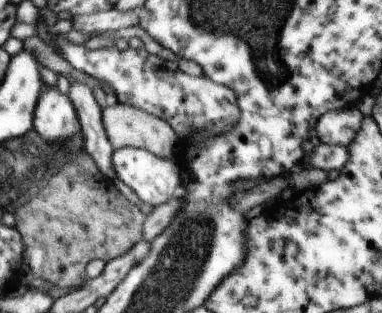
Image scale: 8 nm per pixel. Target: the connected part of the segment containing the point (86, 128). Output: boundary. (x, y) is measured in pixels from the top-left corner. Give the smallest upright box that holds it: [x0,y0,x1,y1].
[69,83,116,180]

